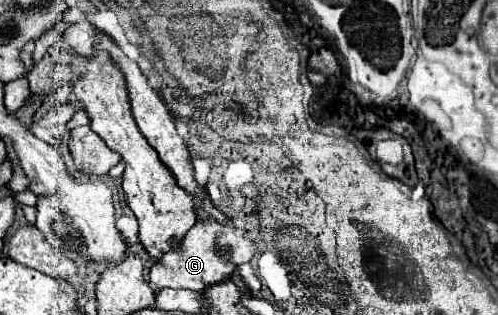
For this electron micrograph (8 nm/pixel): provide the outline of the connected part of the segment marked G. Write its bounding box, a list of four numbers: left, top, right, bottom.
[149,219,257,291]

